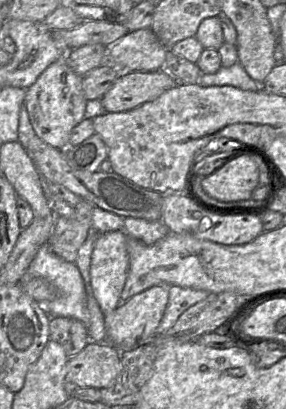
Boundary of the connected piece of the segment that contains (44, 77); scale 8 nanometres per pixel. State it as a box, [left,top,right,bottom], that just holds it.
[25,54,87,149]

